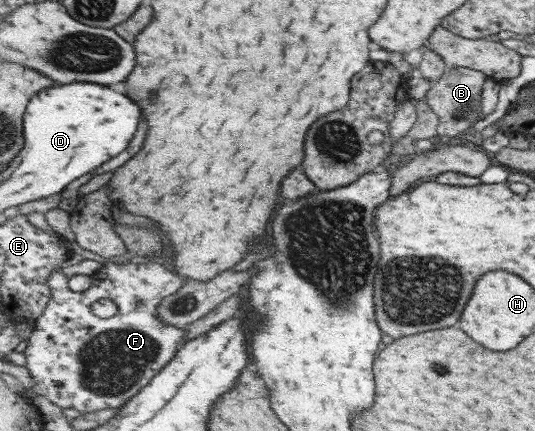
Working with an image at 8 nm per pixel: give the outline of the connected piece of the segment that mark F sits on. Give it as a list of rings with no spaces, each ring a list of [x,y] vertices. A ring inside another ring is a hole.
[[[71,260],[62,264],[52,272],[48,278],[50,285],[50,302],[44,315],[34,321],[35,328],[30,334],[27,347],[24,351],[27,369],[34,379],[34,387],[24,393],[29,401],[36,395],[48,396],[54,404],[80,413],[92,413],[98,409],[108,407],[122,407],[132,397],[147,387],[155,375],[158,375],[172,358],[178,353],[180,345],[186,342],[188,329],[178,329],[168,325],[160,319],[160,304],[165,297],[180,291],[186,279],[172,269],[157,263],[134,264],[130,262],[108,262],[102,265],[97,272],[90,275],[92,283],[84,292],[70,289],[70,277],[64,273],[64,266]],[[107,298],[118,305],[118,314],[108,319],[102,318],[92,312],[92,305]]]

